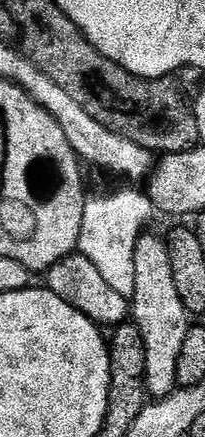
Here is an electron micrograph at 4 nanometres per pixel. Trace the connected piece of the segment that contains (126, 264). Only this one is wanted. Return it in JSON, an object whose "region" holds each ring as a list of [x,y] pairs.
{"region":[[[119,190],[116,194],[105,195],[104,198],[91,196],[85,204],[78,253],[93,260],[97,272],[101,272],[107,283],[117,288],[117,292],[124,294],[128,300],[135,294],[135,249],[148,229],[147,221],[156,217],[156,214],[150,197],[137,190]]]}

